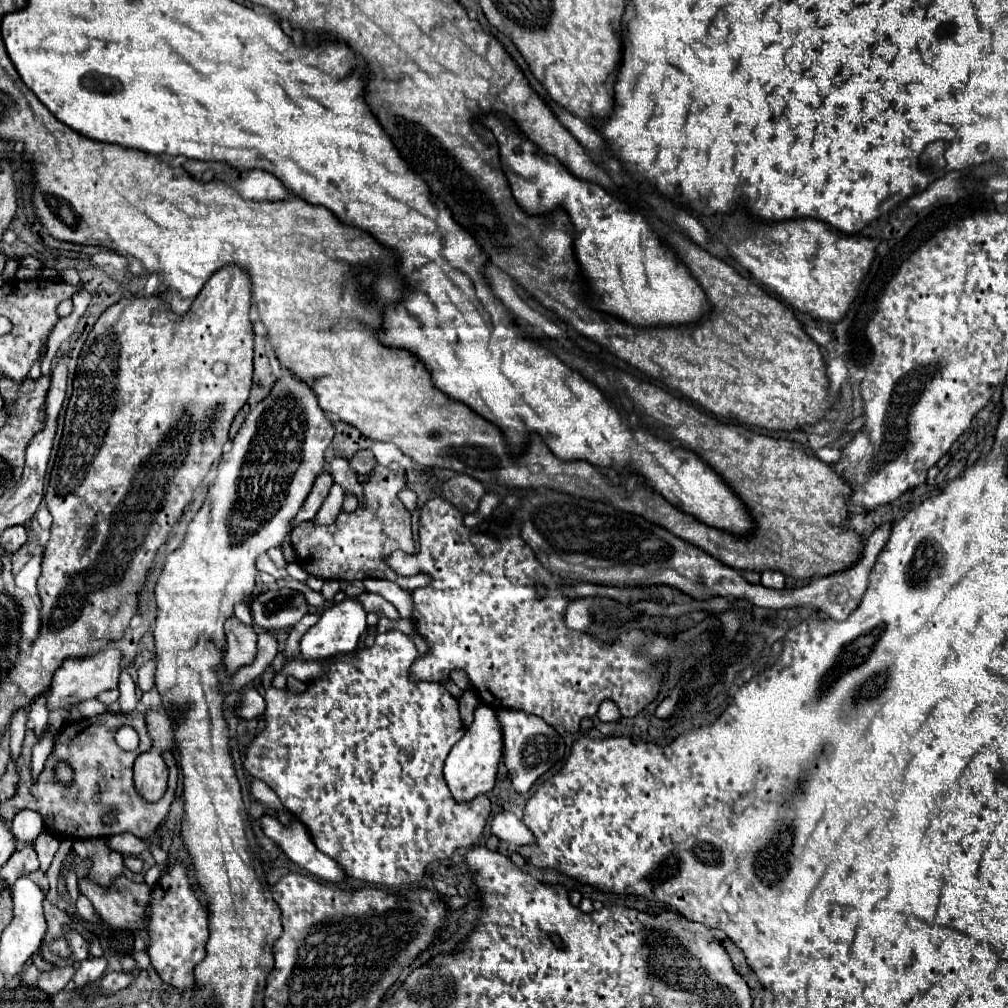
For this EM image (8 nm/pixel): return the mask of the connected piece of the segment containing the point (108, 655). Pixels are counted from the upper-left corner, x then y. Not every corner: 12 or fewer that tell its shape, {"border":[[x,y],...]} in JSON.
{"border":[[115,645],[55,671],[49,711],[119,685]]}

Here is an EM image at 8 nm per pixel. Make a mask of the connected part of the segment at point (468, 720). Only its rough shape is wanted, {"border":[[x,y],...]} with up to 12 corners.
{"border":[[473,691],[459,699],[459,711],[465,727],[473,723],[473,713],[481,705]]}

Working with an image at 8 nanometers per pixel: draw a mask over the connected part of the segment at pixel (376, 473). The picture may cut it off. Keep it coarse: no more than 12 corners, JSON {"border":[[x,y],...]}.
{"border":[[391,463],[363,481],[363,501],[331,525],[303,521],[291,543],[309,575],[389,579],[401,577],[393,551],[415,553],[411,513]]}

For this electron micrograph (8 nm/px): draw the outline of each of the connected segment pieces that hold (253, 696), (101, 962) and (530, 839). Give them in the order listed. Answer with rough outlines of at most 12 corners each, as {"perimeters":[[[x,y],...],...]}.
{"perimeters":[[[245,691],[237,709],[239,717],[255,719],[265,711],[257,691]],[[81,961],[73,977],[77,989],[95,985],[103,977],[107,961]],[[510,811],[495,815],[491,831],[505,843],[535,845],[533,833]]]}

